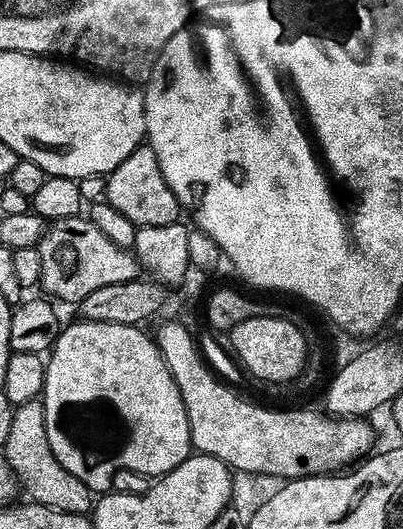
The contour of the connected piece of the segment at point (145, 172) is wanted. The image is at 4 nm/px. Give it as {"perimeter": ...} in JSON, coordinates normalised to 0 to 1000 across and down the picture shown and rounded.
{"perimeter":[[[367,274],[340,278],[288,319],[261,333],[261,382],[278,388],[278,395],[298,395],[318,418],[328,418],[340,431],[367,425],[427,425],[444,420],[447,393],[437,365],[407,342],[407,327],[397,327],[397,304],[387,304],[387,289]]]}

